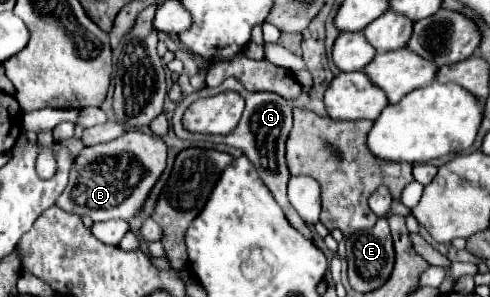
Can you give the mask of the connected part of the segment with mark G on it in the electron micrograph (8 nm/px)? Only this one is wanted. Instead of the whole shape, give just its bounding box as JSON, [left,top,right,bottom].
[172,77,312,238]

